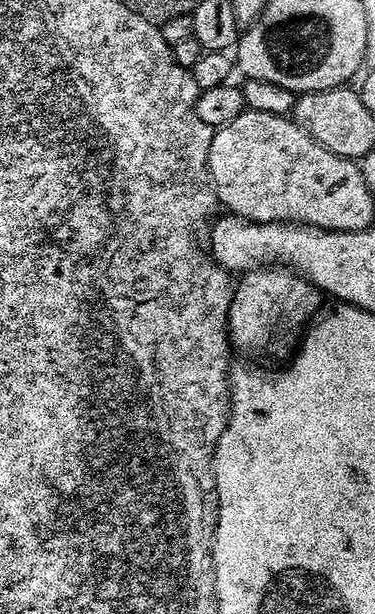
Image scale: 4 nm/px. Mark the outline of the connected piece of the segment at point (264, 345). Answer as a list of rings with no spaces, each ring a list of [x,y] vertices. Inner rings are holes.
[[[285,267],[248,269],[237,278],[226,315],[228,341],[242,353],[263,353],[266,357],[289,358],[304,330],[311,324],[323,294],[310,282]]]

